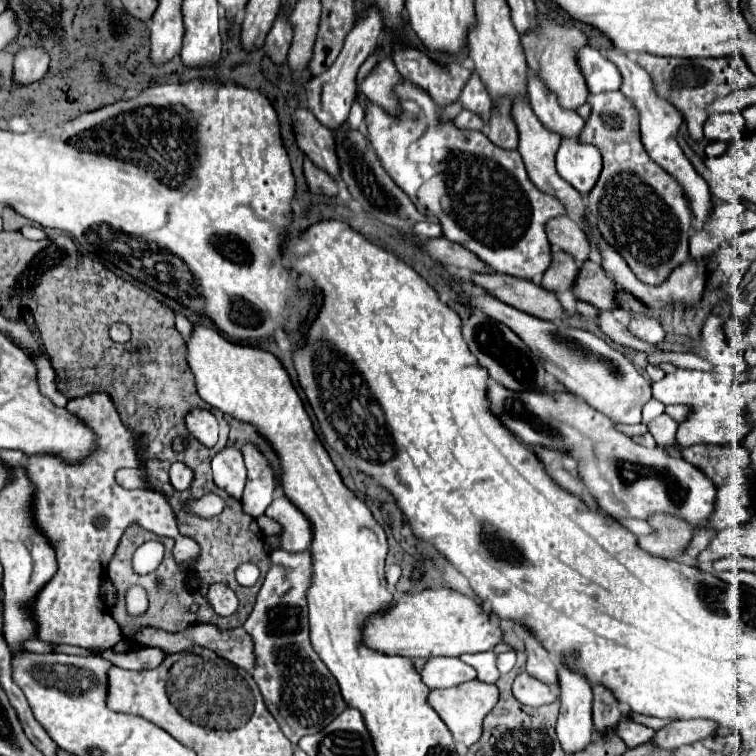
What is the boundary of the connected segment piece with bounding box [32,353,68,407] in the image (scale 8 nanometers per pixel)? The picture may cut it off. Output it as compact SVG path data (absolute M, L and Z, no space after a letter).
M38 353L38 359L32 359L32 361L38 367L38 383L42 387L42 393L46 393L52 399L52 403L58 403L60 407L66 407L68 399L56 389L56 375L54 375L54 369L50 367L48 359L42 353Z

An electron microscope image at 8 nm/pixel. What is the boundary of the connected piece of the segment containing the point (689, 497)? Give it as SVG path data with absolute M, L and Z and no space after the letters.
M490 381L486 401L490 413L522 443L568 449L570 455L578 459L588 491L614 519L648 519L652 513L666 511L696 525L706 523L714 511L716 489L700 469L668 455L662 447L640 447L630 437L618 433L606 415L574 395L558 395L558 399L554 399L546 391L542 391L542 395L534 391L516 393Z

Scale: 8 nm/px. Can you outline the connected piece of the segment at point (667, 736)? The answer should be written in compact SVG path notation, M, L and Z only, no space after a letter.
M690 719L690 721L674 721L668 727L656 731L654 743L662 749L676 749L682 745L690 745L702 739L708 739L716 733L718 723L710 719Z

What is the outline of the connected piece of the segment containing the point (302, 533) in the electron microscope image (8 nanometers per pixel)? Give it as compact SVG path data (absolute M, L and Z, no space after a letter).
M278 493L278 497L266 509L266 515L276 519L284 527L284 533L280 535L282 549L286 551L310 549L314 537L312 523L294 503L290 503L290 499L284 493Z

